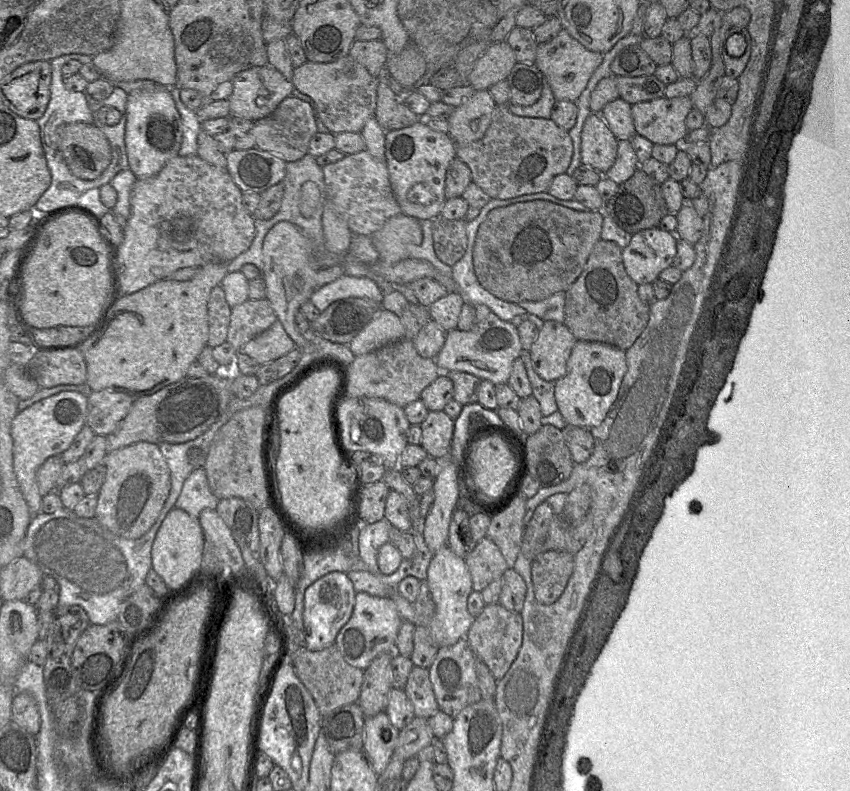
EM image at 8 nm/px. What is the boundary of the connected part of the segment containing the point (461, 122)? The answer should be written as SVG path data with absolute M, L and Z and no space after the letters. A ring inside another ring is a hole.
M475 90L448 119L449 135L456 145L468 145L480 140L489 128L496 103L488 90Z

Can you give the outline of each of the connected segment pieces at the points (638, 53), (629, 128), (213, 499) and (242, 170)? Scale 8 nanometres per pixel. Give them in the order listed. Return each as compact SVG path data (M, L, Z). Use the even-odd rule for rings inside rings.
M629 45L623 48L610 65L615 76L639 77L654 75L657 64L639 45Z
M623 99L608 103L600 115L618 141L631 140L636 135L632 105Z
M204 467L195 468L184 481L174 507L198 519L203 509L216 509L219 499L211 492Z
M257 147L233 150L226 155L227 171L242 192L262 194L282 182L286 162Z

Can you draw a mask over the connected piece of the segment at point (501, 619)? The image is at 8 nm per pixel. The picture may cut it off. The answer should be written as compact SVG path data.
M500 603L485 605L475 618L466 639L475 656L489 668L496 680L505 676L520 649L523 638L523 623L520 612L506 609Z

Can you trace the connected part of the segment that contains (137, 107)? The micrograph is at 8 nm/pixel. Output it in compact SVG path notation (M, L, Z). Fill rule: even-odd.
M170 89L128 95L125 146L129 169L137 179L157 175L169 159L179 155L183 136L182 123Z

